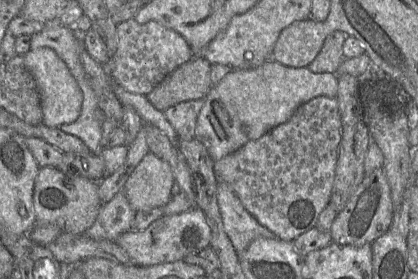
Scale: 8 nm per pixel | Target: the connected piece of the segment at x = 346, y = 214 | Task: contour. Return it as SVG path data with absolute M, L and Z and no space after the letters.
M383 168L365 174L355 193L339 211L331 225L332 242L338 245L363 246L372 244L390 229L393 219L391 191Z

